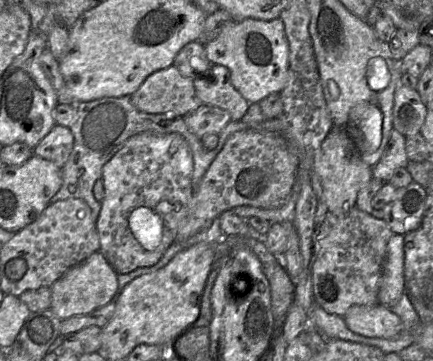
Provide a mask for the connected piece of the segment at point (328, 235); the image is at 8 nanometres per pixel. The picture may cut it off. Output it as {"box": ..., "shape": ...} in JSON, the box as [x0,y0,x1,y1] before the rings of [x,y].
{"box":[313,206,394,316],"shape":[[[356,206],[344,213],[328,211],[319,228],[316,243],[316,259],[313,264],[314,300],[327,312],[344,316],[354,305],[373,305],[378,303],[383,266],[387,253],[387,244],[394,233],[384,219],[378,219]]]}

